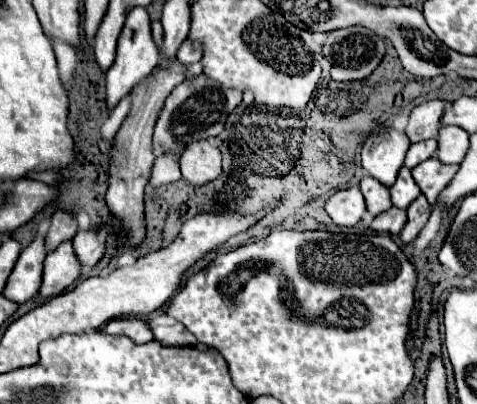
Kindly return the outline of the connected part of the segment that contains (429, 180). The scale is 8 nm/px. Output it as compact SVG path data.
M431 157L431 159L423 161L421 165L417 165L415 169L411 169L411 173L413 173L413 179L419 185L421 193L433 205L437 201L439 193L449 185L453 175L457 173L457 169L459 169L459 165L447 165L447 163L441 163L437 157Z

